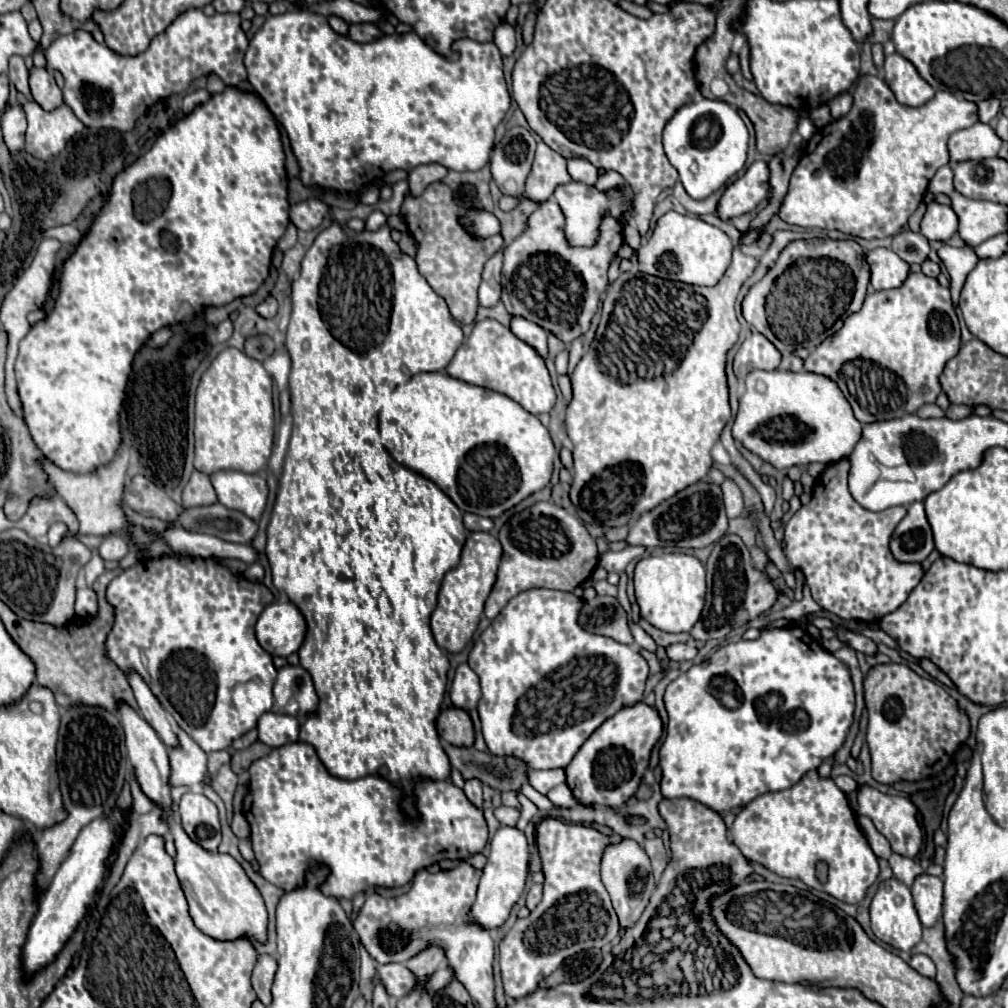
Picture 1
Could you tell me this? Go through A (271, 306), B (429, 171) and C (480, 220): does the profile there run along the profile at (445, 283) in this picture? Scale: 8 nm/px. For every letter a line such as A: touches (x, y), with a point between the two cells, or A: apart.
A: apart
B: touches (423, 189)
C: touches (470, 234)

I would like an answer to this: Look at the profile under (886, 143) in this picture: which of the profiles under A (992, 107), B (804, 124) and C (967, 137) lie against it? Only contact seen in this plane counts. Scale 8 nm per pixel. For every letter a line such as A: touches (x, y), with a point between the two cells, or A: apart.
A: touches (977, 112)
B: touches (812, 136)
C: touches (951, 135)

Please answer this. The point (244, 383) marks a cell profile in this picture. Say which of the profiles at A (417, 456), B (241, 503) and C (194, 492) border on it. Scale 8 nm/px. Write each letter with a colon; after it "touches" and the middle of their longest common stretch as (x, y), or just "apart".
A: apart
B: touches (237, 470)
C: touches (201, 471)

